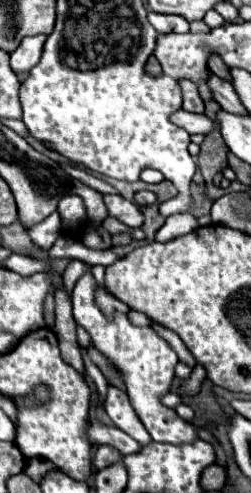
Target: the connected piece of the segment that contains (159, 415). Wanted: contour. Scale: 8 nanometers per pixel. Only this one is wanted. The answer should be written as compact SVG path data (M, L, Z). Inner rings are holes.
M85 273L75 283L75 289L73 289L75 321L87 329L95 347L99 351L103 351L123 373L125 385L127 385L127 395L133 401L133 407L135 407L141 423L147 427L149 435L153 437L153 441L163 441L163 443L173 443L173 445L185 445L185 443L197 441L201 427L181 419L175 409L165 407L161 403L163 395L167 395L171 389L171 381L175 377L175 365L179 361L173 347L163 337L159 337L153 331L153 327L131 325L125 313L117 313L113 319L107 319L95 305L93 293L95 293L93 275Z

